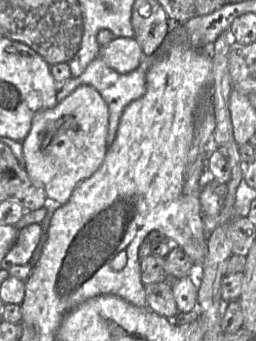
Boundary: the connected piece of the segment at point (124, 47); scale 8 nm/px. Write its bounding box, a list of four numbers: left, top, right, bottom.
[100,38,143,74]

